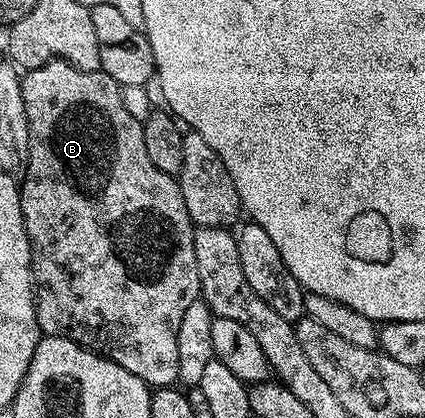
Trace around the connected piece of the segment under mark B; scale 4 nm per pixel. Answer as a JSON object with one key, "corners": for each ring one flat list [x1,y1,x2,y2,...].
{"corners":[[52,58,47,64,34,70,25,70,21,79,27,124,30,125,30,159,27,160,20,179,19,189,23,220,33,249,37,327,42,335,66,338,100,352,119,364,119,368,127,368,127,372,139,376,139,380,143,380,151,388,169,388,177,382,179,376,179,323,183,320,183,312,187,312,187,308,191,308,191,304,199,301,201,296,199,268,195,264,195,227,183,200,180,181,174,175,155,168,155,163,147,152,147,144,143,141,143,123,135,120,135,116,131,116,131,112,123,108,121,87,122,83,104,68,80,70,61,58]]}

